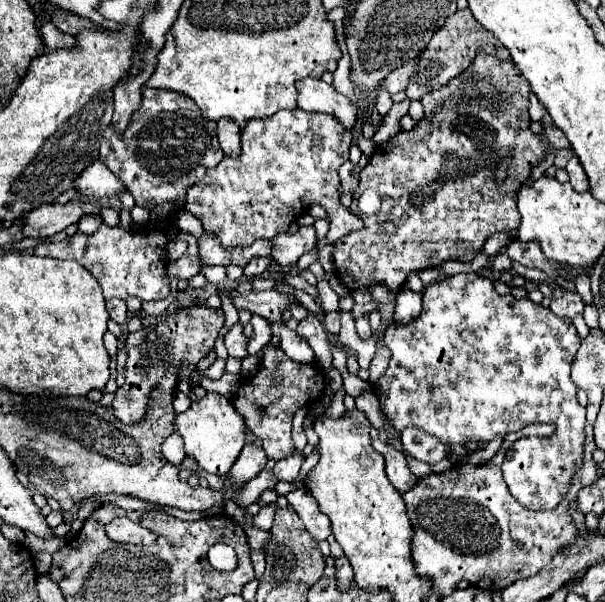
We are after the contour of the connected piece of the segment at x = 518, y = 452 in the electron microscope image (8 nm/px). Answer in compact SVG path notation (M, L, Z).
M478 274L448 276L430 284L422 298L424 308L418 320L406 326L390 324L384 334L392 358L386 374L376 380L374 388L380 396L386 420L398 432L408 426L418 426L438 436L446 450L450 450L450 442L464 444L468 438L490 442L496 434L518 432L536 422L556 425L556 434L552 438L516 440L502 462L504 482L520 504L530 510L556 508L570 488L570 478L580 468L585 441L586 408L578 404L576 384L570 378L570 366L580 348L574 324L558 320L558 316L548 308L542 308L542 304L534 304L526 298L518 300L512 294L496 294L492 280Z

